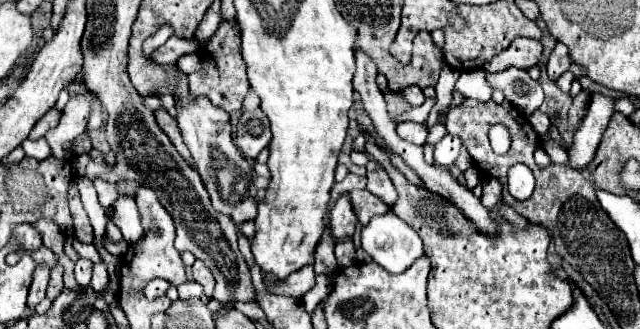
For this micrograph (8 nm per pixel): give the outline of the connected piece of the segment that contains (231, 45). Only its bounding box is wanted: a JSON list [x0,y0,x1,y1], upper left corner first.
[190,21,248,113]

